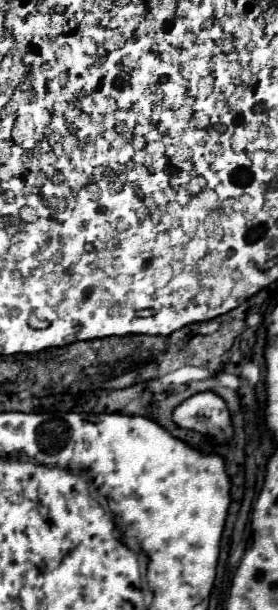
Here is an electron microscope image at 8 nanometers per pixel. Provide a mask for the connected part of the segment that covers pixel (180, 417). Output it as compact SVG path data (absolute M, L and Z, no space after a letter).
M213 391L189 397L174 409L172 419L179 427L203 433L219 445L233 439L233 423L227 403Z

